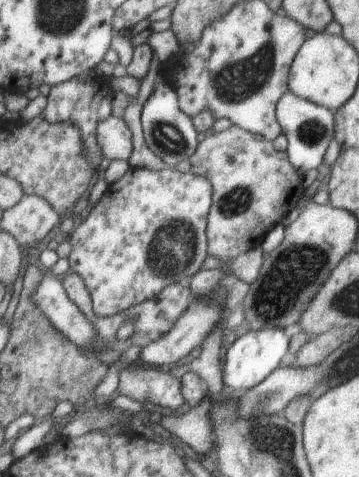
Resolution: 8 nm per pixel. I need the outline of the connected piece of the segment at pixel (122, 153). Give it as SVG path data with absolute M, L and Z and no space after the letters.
M111 115L106 120L98 122L96 140L98 140L103 157L109 160L128 161L132 154L132 132L130 132L125 120L116 116Z

